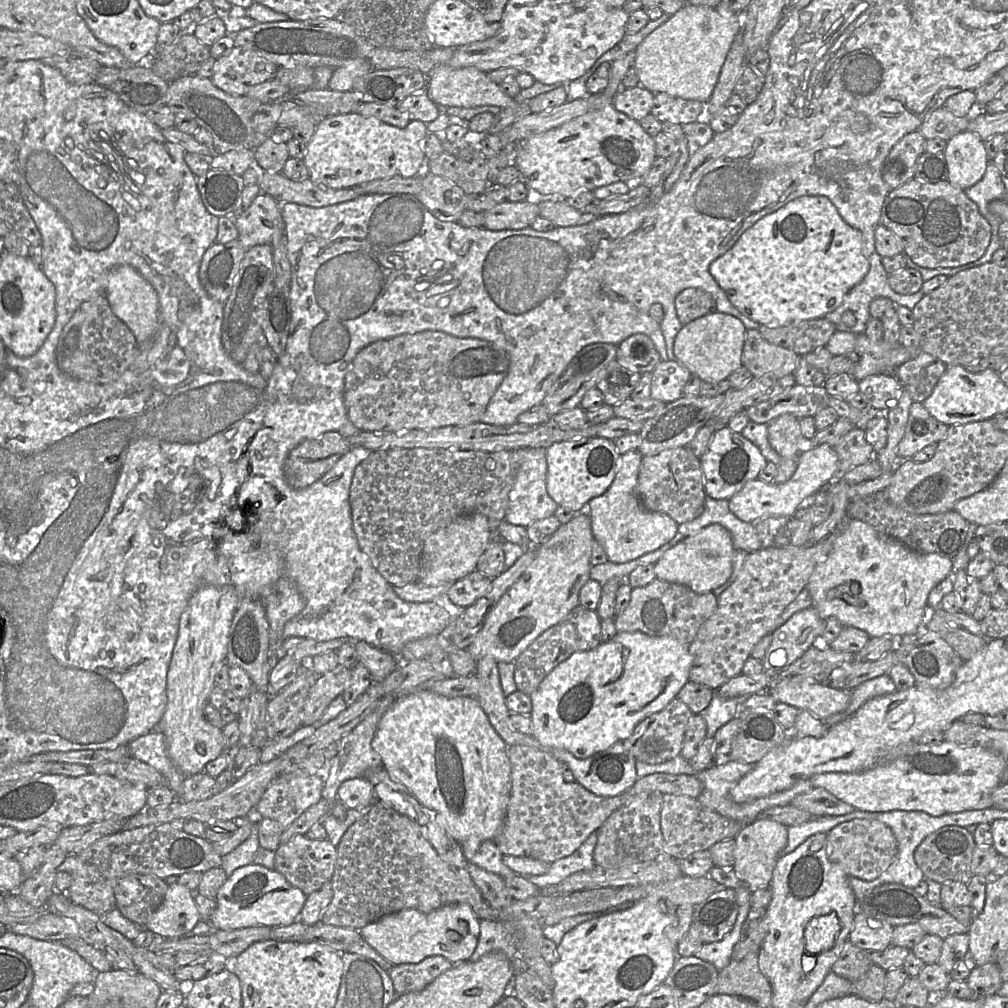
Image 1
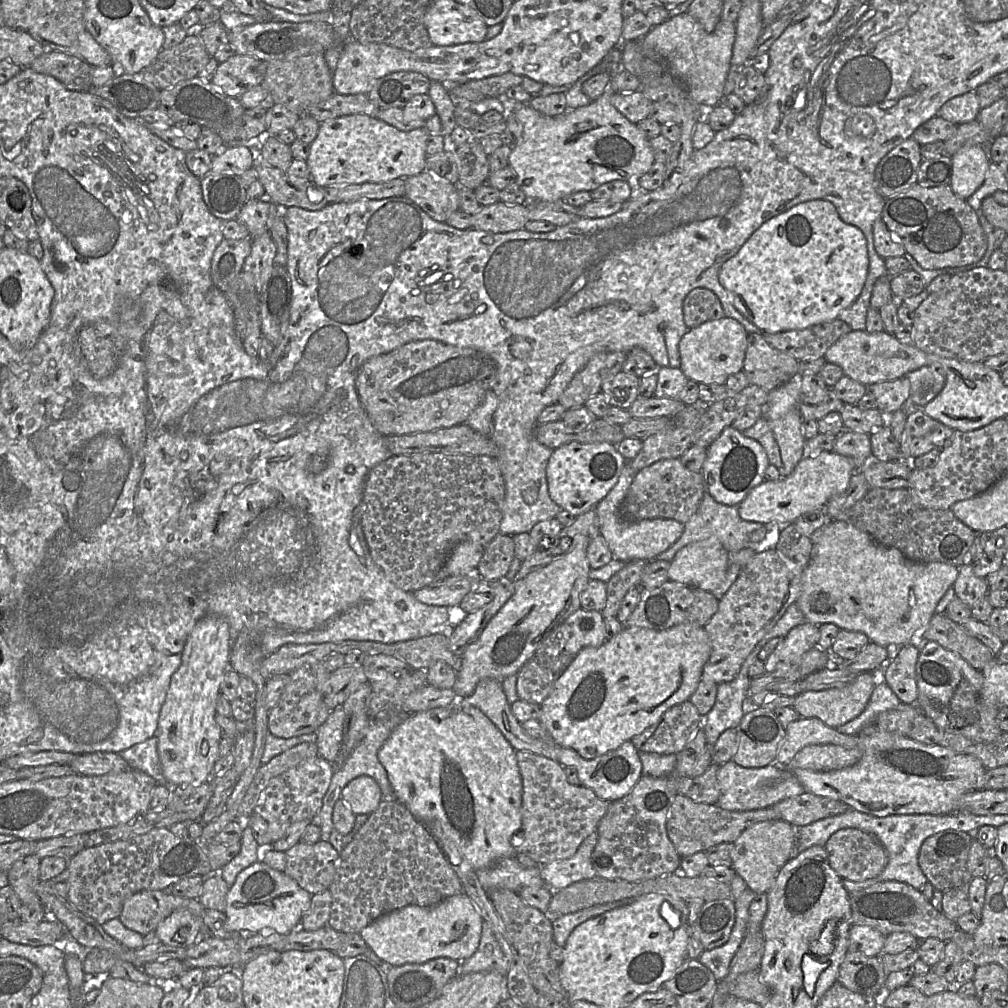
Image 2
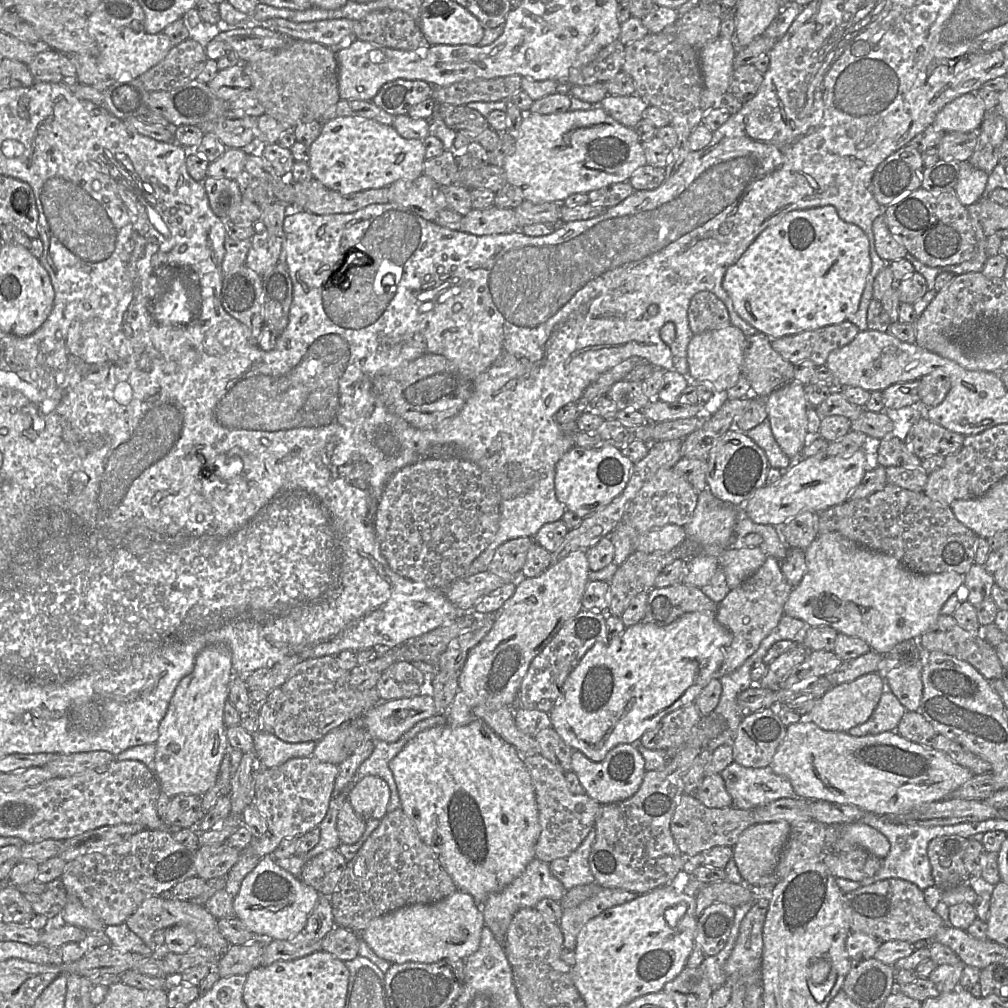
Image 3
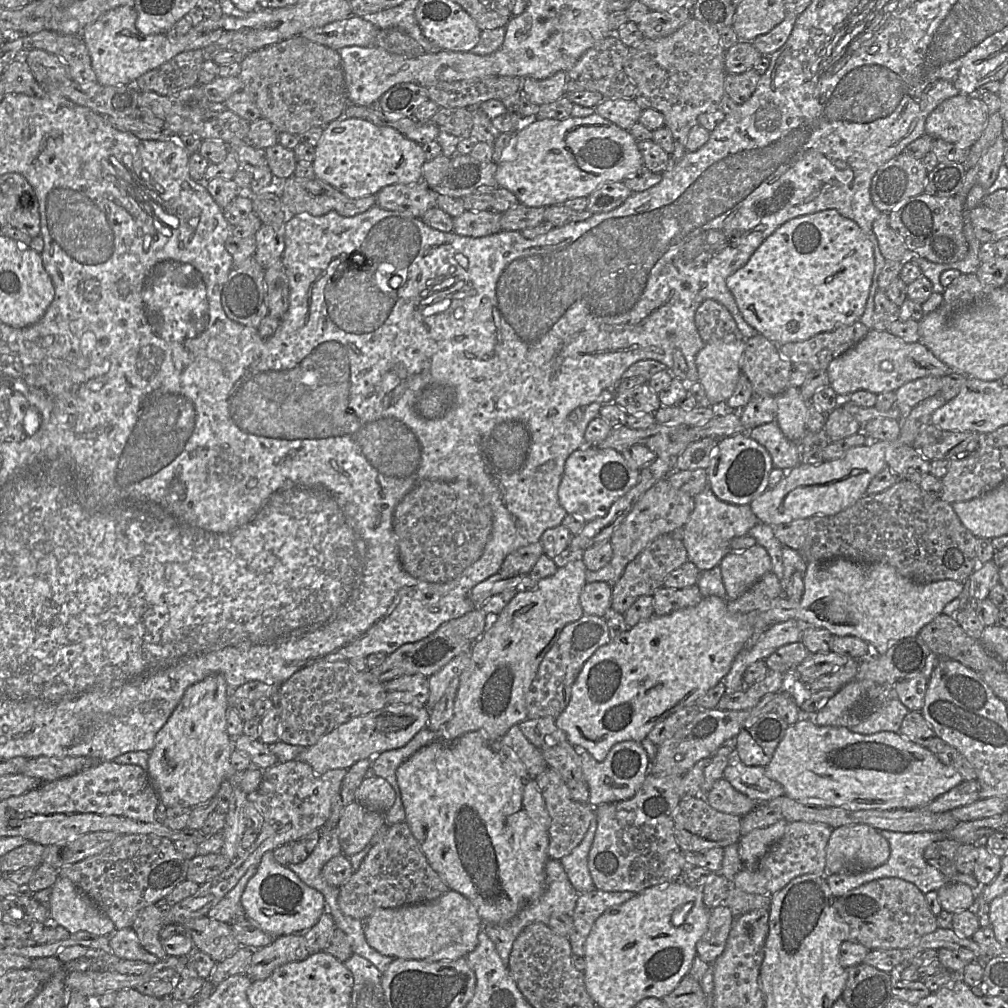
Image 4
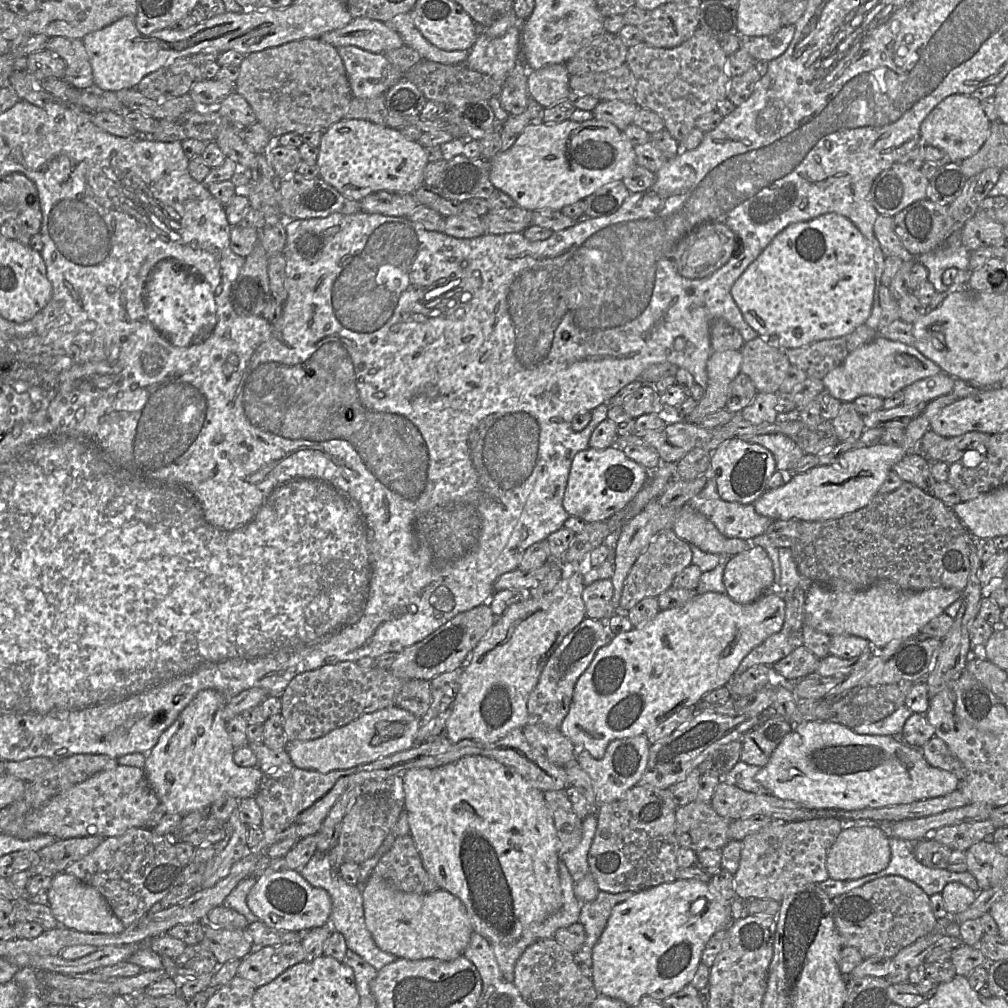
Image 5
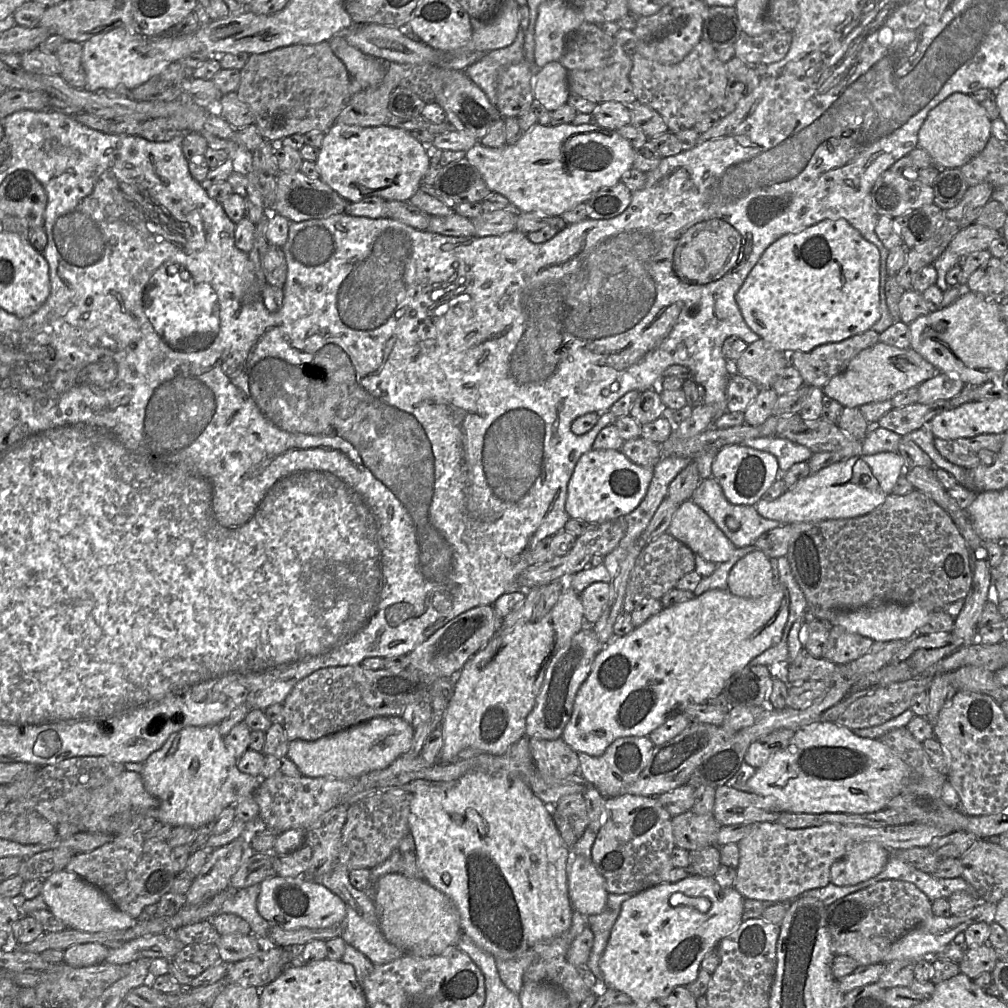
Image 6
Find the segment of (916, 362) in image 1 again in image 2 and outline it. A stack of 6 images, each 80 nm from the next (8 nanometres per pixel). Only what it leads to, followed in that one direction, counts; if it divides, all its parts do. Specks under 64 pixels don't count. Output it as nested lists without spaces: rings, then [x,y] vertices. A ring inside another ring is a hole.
[[[923,366],[906,377],[910,381],[909,400],[921,408],[941,392],[946,382],[944,370],[934,366]]]

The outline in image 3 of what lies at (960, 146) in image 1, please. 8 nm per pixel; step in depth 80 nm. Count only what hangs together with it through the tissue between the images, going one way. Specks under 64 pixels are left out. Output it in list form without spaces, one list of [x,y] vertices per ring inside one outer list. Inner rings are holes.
[[[969,161],[960,162],[959,165],[959,180],[955,186],[955,193],[964,206],[969,206],[981,199],[988,174],[973,167]]]

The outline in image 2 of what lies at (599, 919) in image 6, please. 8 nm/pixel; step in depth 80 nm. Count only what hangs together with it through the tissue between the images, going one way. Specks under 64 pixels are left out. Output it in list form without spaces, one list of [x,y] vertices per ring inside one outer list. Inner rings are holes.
[[[626,898],[610,903],[598,904],[560,917],[552,922],[553,941],[563,948],[567,938],[578,925],[591,918],[602,915],[614,907],[631,904],[635,899]]]

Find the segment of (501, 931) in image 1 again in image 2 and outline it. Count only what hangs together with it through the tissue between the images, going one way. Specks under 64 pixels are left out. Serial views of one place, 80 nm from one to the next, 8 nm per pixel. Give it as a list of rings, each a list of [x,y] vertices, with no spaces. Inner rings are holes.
[[[482,922],[480,942],[475,953],[459,962],[459,975],[482,971],[497,971],[506,976],[509,963],[489,924]]]

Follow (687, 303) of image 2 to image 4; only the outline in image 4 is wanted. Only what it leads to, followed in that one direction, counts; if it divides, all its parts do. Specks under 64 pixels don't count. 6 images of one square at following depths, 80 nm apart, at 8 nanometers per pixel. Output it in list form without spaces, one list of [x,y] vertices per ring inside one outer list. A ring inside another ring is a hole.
[[[712,299],[704,300],[697,308],[695,325],[705,343],[719,340],[731,342],[742,338],[728,309]]]

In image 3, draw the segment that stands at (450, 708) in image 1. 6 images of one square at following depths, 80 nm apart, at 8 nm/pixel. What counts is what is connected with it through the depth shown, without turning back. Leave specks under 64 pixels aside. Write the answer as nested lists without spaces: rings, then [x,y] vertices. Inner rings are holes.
[[[476,719],[463,727],[452,727],[447,724],[420,732],[390,761],[389,767],[398,788],[403,811],[413,821],[421,839],[437,853],[442,867],[452,878],[458,890],[470,894],[477,904],[482,905],[488,895],[509,885],[535,859],[539,822],[535,791],[530,774],[523,762],[523,757],[515,747],[502,739],[481,720]]]

